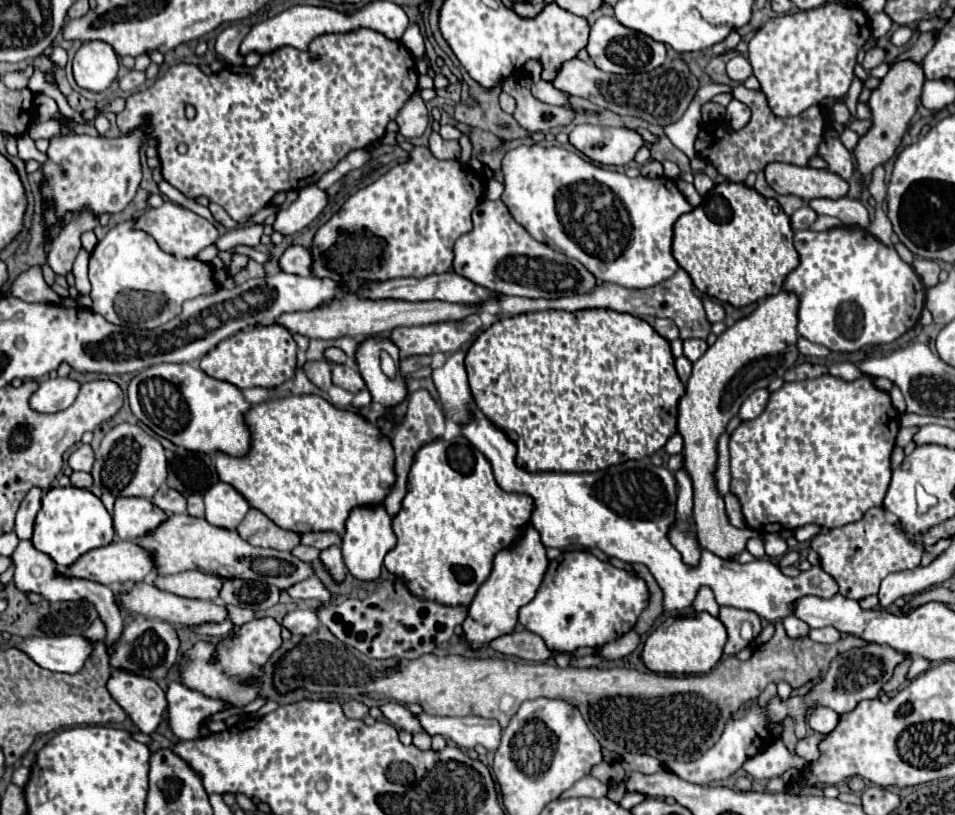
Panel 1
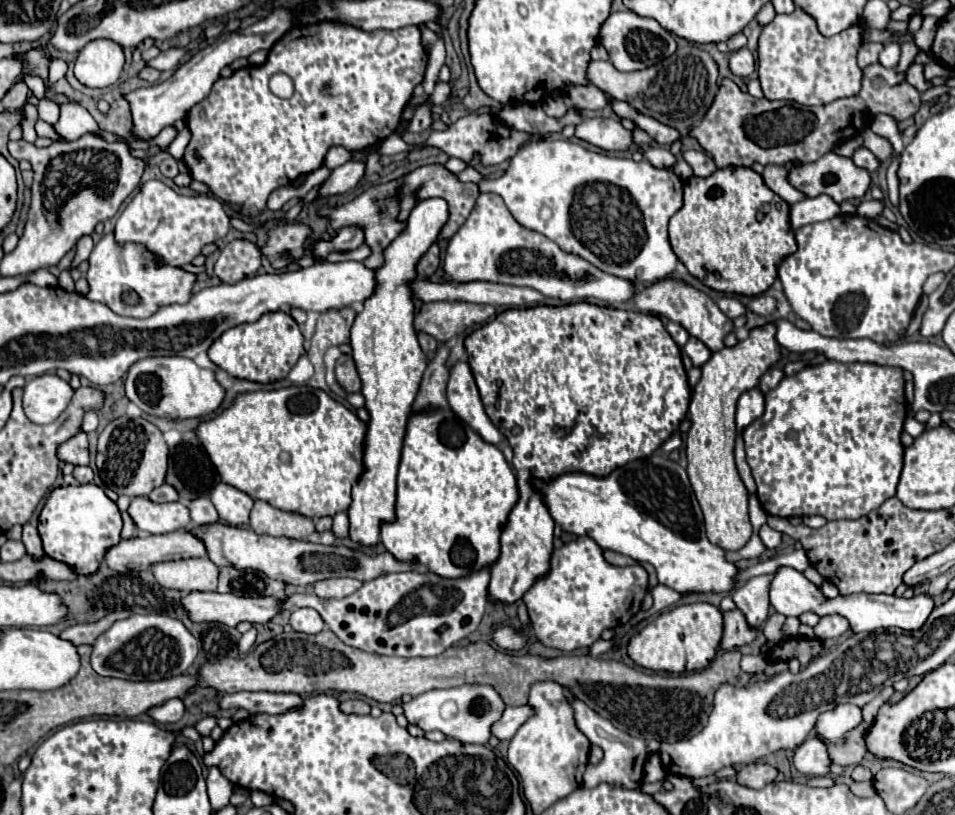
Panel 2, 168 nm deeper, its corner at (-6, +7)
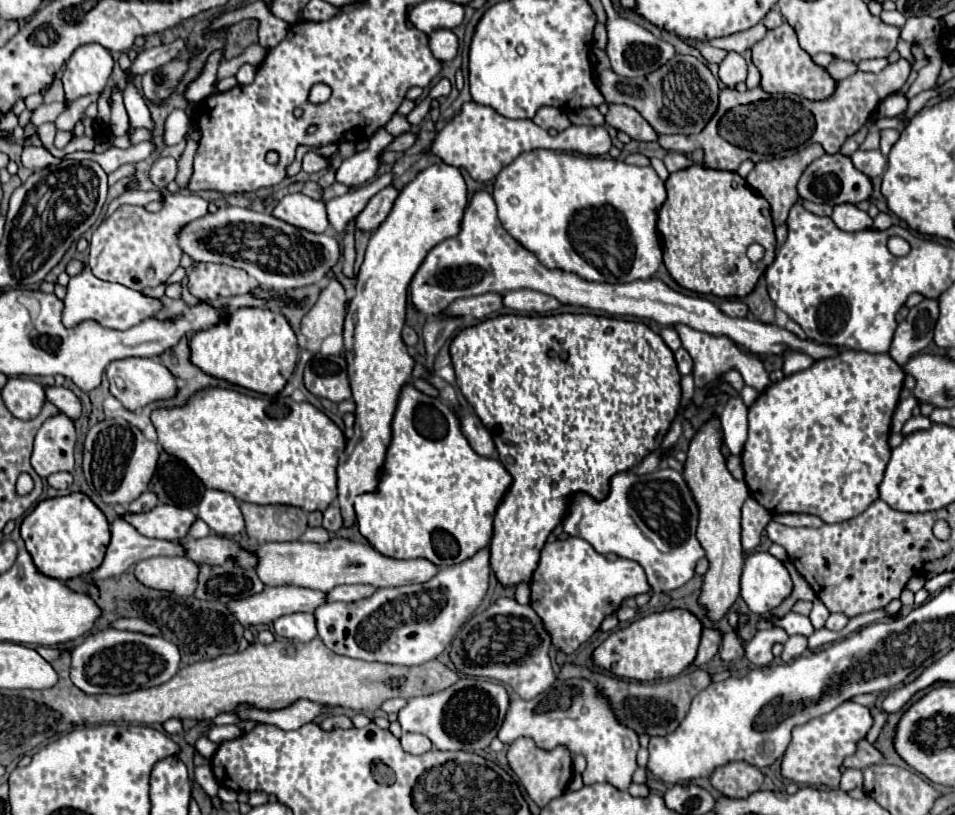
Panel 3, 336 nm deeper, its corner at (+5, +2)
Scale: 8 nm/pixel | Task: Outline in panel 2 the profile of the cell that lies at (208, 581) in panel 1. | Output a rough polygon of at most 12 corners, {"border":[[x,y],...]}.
{"border":[[209,558],[159,562],[161,586],[213,592],[219,568]]}

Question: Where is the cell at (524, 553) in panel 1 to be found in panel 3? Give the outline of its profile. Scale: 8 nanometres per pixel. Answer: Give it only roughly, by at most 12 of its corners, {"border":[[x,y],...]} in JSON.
{"border":[[498,315],[450,343],[512,485],[502,585],[656,451],[680,373],[640,321]]}

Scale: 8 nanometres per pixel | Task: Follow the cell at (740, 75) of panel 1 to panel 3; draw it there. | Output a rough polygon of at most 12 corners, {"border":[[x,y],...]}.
{"border":[[728,53],[718,77],[726,87],[746,81],[746,61]]}

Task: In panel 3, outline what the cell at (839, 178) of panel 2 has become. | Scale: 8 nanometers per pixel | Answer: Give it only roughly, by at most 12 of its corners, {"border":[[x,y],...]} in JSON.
{"border":[[822,155],[800,177],[802,199],[860,203],[872,181],[842,155]]}

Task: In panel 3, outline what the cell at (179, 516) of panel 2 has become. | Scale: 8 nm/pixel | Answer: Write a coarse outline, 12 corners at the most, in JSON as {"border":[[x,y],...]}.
{"border":[[156,505],[126,515],[144,537],[178,541],[198,517],[190,509]]}

